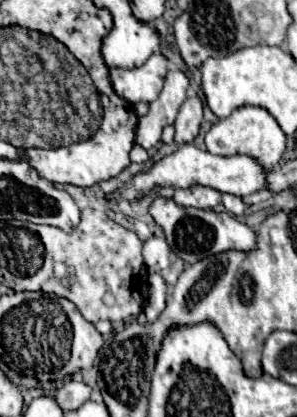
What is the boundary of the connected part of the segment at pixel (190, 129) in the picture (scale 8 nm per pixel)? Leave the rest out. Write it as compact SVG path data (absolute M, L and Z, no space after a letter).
M197 97L187 99L177 115L175 121L175 143L185 145L193 143L199 135L199 125L203 121L203 103Z

